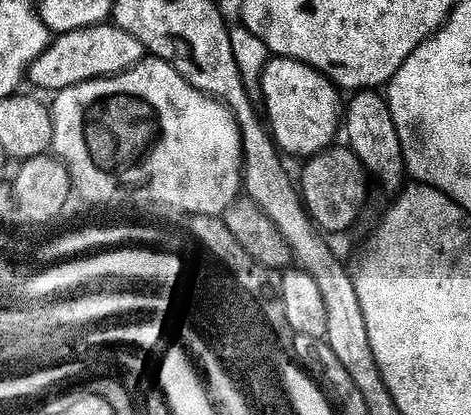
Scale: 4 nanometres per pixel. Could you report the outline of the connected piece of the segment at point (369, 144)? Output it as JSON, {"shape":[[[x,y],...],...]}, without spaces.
{"shape":[[[360,88],[350,93],[351,101],[345,104],[345,136],[347,132],[346,147],[361,161],[372,177],[379,179],[383,188],[388,188],[391,194],[398,193],[405,184],[405,169],[403,167],[403,151],[397,134],[397,126],[393,126],[393,114],[389,114],[387,97],[382,91],[374,88]]]}

